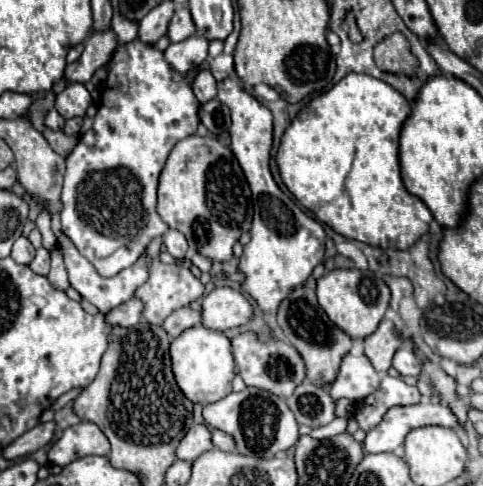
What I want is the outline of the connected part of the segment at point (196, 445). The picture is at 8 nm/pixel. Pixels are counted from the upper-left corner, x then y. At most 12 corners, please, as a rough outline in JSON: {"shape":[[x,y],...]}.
{"shape":[[192,425],[176,449],[182,461],[196,461],[210,451],[206,425]]}

